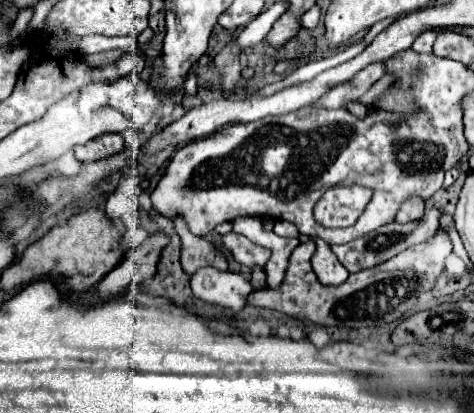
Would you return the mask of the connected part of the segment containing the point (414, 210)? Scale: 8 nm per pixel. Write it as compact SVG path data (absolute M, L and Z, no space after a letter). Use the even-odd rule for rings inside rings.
M410 197L408 201L404 201L404 205L398 209L396 213L396 221L404 223L404 221L416 221L416 217L420 217L420 213L424 213L424 199L420 197Z

